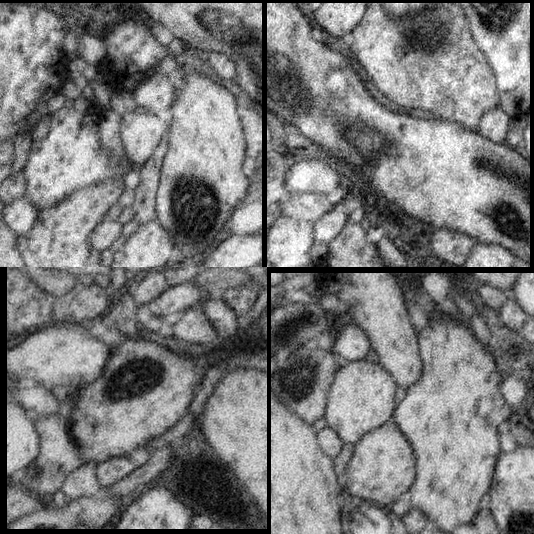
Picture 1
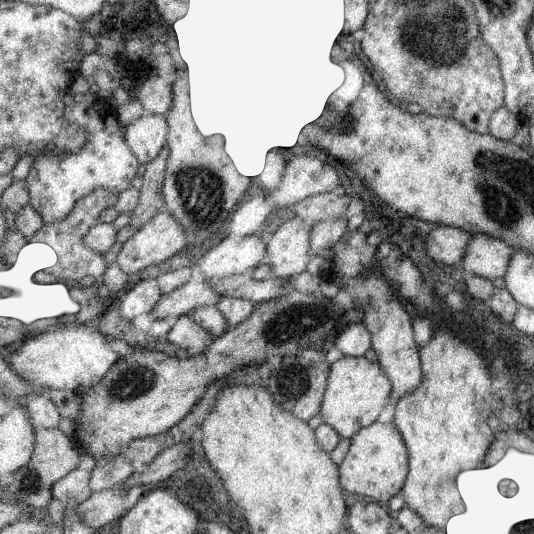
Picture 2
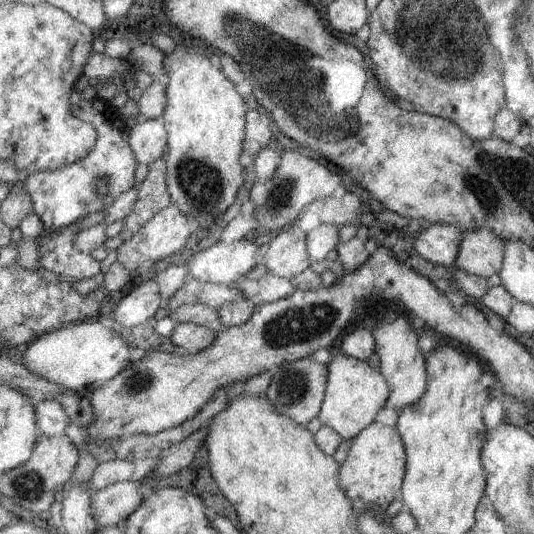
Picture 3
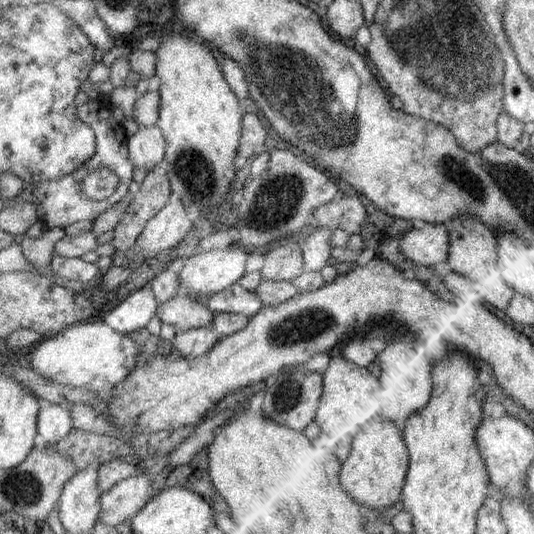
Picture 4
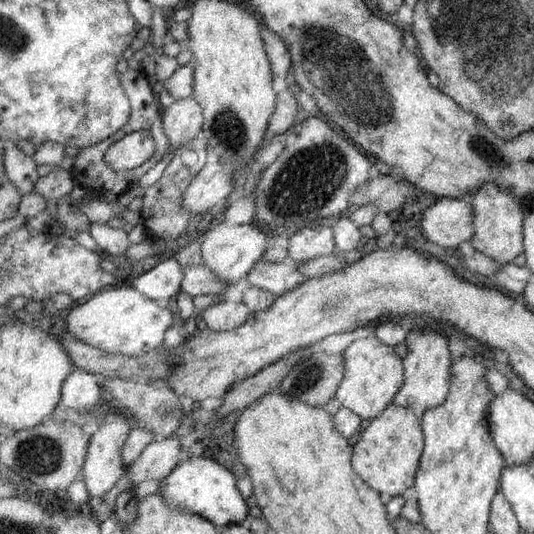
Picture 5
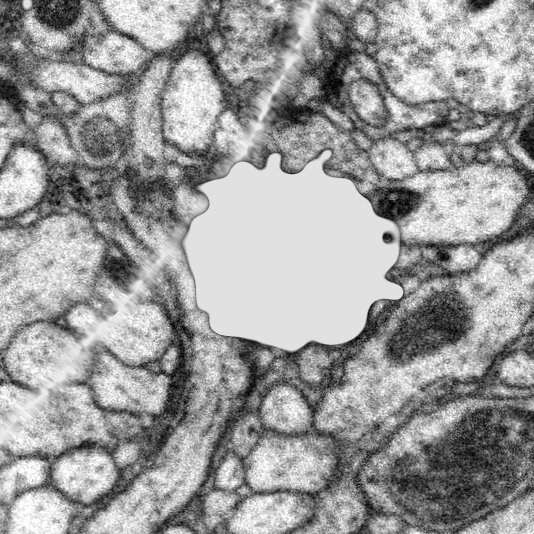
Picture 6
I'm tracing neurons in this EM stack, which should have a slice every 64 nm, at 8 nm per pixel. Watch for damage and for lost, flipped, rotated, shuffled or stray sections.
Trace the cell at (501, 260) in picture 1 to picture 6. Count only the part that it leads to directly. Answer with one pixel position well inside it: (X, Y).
(305, 465)

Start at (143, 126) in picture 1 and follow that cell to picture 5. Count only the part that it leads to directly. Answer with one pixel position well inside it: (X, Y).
(183, 119)

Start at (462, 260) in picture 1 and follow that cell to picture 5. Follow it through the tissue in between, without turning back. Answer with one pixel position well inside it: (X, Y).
(450, 223)

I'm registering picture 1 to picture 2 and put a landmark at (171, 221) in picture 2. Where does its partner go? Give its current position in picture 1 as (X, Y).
(166, 223)

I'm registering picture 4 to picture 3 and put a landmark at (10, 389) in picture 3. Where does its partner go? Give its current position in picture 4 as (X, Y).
(7, 392)

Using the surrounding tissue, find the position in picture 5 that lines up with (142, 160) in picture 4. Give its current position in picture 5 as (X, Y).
(176, 128)

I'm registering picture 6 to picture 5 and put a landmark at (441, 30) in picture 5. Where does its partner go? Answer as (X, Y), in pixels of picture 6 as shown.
(476, 419)

